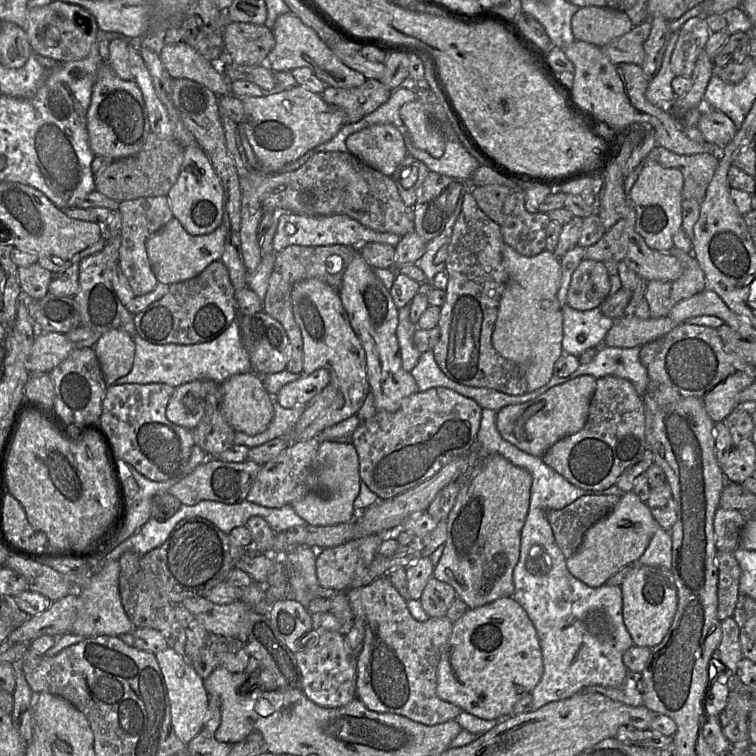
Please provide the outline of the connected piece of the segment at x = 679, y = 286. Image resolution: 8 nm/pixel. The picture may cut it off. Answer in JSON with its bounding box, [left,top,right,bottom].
[645,247,707,316]

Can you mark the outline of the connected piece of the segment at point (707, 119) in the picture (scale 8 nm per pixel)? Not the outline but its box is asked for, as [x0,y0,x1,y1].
[697,109,737,149]

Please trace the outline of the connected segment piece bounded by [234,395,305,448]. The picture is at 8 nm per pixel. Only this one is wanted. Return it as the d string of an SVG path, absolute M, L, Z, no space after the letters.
M270 395L270 399L274 415L266 430L256 435L236 432L234 436L235 445L243 445L252 448L262 445L272 439L289 435L299 417L302 415L305 404L286 409L280 406L275 400L275 395Z

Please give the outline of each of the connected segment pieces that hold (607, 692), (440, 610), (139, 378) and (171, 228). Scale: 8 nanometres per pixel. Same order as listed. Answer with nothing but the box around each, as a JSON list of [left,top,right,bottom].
[[582,669,643,707],[420,577,457,618],[113,320,252,388],[146,217,225,285]]

